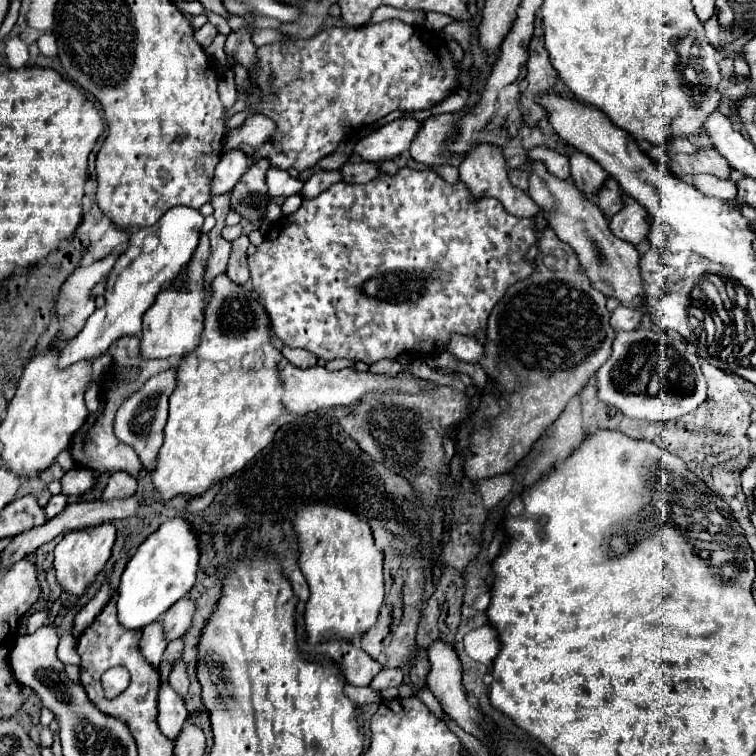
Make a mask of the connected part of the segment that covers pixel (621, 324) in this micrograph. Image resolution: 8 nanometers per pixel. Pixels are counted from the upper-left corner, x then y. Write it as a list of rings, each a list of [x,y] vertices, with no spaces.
[[[619,305],[613,313],[611,313],[611,327],[615,331],[631,331],[639,325],[641,321],[641,311],[637,309],[631,309],[631,307],[625,307],[625,305]]]

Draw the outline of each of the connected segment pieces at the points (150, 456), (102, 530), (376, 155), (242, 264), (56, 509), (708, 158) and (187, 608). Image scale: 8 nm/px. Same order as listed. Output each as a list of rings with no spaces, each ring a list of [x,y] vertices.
[[[169,369],[165,373],[159,373],[151,377],[137,393],[133,393],[125,403],[119,407],[115,417],[115,435],[131,445],[141,461],[141,465],[151,471],[155,467],[155,459],[159,455],[159,449],[163,445],[163,429],[167,423],[167,399],[171,391],[175,389],[175,369]]]
[[[111,521],[99,523],[95,527],[87,527],[87,529],[67,531],[61,543],[55,547],[55,569],[57,569],[59,585],[65,591],[79,597],[87,589],[87,585],[95,579],[95,575],[105,567],[107,559],[111,557],[113,541],[115,541],[115,527]]]
[[[413,117],[391,121],[379,127],[377,131],[373,131],[371,135],[367,135],[365,139],[361,139],[355,147],[355,153],[371,163],[395,159],[397,155],[409,149],[419,129],[421,129],[421,123]]]
[[[241,235],[239,239],[231,241],[231,257],[229,257],[229,265],[227,265],[227,275],[235,283],[245,283],[249,279],[247,247],[249,247],[247,235]]]
[[[63,493],[53,495],[51,501],[49,501],[47,507],[45,507],[45,515],[47,515],[47,519],[53,519],[55,515],[59,515],[59,513],[67,507],[67,503],[69,503],[69,497],[67,497],[67,495],[63,495]]]
[[[699,147],[695,153],[677,153],[673,159],[683,167],[683,173],[711,173],[719,179],[729,179],[731,165],[713,147]]]
[[[191,597],[179,599],[179,603],[175,603],[175,607],[171,607],[171,611],[167,611],[167,615],[163,615],[167,637],[169,639],[181,637],[191,627],[195,611],[197,611],[197,603]]]

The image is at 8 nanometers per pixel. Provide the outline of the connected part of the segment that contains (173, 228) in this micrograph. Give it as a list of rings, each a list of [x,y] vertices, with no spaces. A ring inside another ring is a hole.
[[[171,207],[155,225],[131,233],[129,249],[117,259],[105,289],[105,307],[95,309],[85,327],[61,349],[59,367],[69,367],[81,359],[95,359],[107,347],[123,337],[141,337],[141,317],[151,307],[159,287],[169,285],[191,259],[203,227],[203,215],[191,207]]]

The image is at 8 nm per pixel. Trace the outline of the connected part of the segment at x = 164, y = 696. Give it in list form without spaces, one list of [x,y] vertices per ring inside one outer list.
[[[161,683],[159,689],[159,729],[163,731],[163,735],[167,735],[169,739],[175,739],[183,727],[183,723],[187,721],[189,713],[185,707],[185,699],[169,685],[169,683]]]

